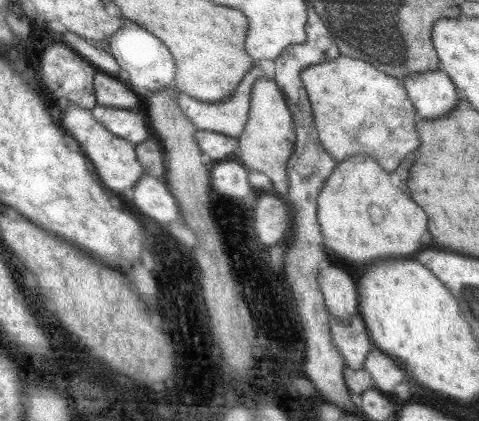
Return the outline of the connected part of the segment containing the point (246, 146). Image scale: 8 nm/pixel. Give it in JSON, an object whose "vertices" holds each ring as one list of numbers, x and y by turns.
{"vertices":[[257,78,251,88,249,119,244,132,238,138,238,152,233,159,270,178,280,196,288,190,286,163,294,150,296,133,292,113,288,109,282,91,274,84,273,78]]}

